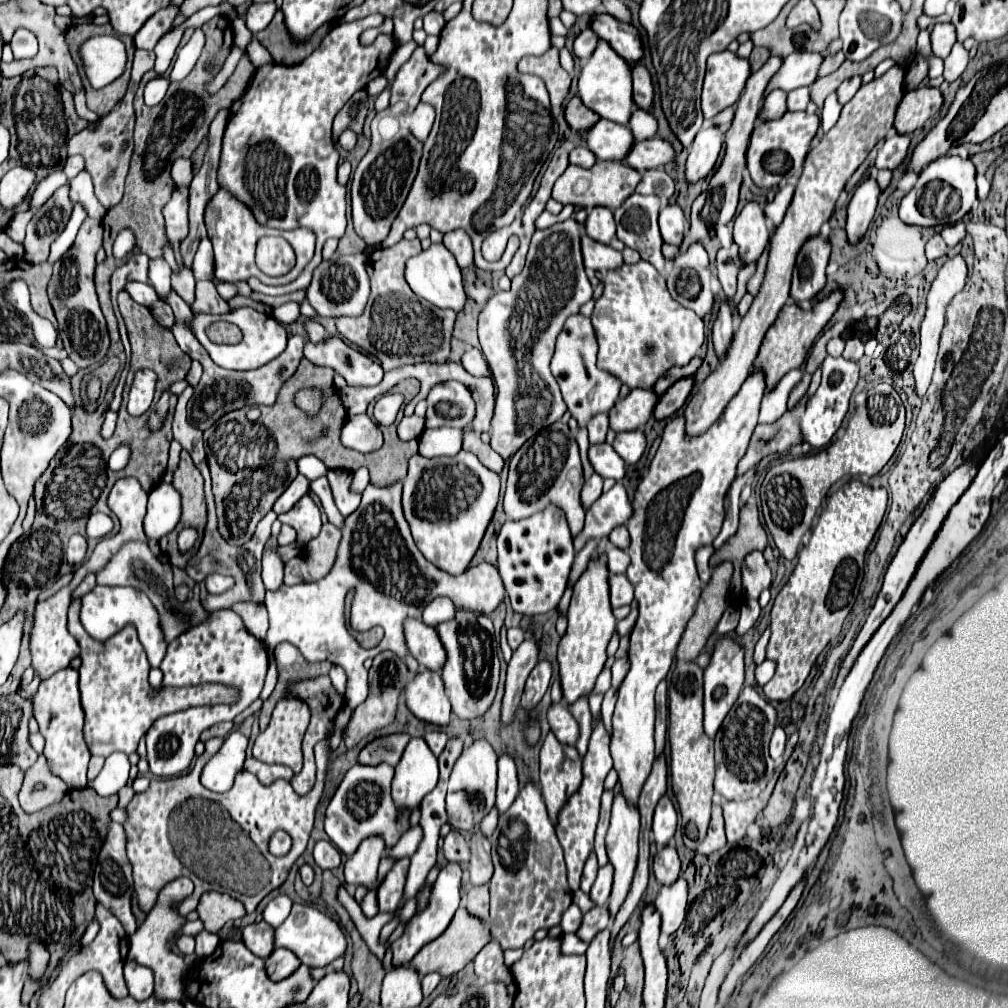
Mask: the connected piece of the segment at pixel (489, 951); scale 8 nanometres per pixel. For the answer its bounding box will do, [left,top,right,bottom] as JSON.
[474,939,514,985]

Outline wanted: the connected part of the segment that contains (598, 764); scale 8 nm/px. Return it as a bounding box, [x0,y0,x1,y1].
[556,725,612,889]

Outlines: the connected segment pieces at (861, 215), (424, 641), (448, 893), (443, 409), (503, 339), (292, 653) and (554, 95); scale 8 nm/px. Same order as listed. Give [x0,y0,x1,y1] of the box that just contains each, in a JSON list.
[[846,177,880,245],[404,619,446,673],[392,863,462,967],[426,381,476,429],[478,217,592,461],[260,643,330,731],[518,49,570,113]]

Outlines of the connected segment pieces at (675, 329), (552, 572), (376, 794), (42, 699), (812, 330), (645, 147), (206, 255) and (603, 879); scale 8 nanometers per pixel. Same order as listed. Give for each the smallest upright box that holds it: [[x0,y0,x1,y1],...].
[[592,261,706,389],[498,505,574,615],[324,763,410,857],[34,667,90,789],[754,291,842,391],[626,139,676,173],[192,237,214,279],[590,863,612,905]]

